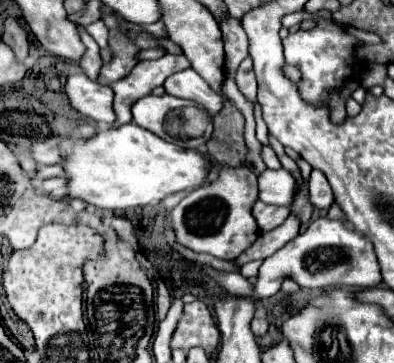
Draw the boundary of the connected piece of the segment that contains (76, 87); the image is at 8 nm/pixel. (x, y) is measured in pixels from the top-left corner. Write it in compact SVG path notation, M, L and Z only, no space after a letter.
M84 72L72 74L66 82L66 94L72 104L82 116L112 124L116 120L116 112L112 110L112 88L102 86L96 80L88 78Z

